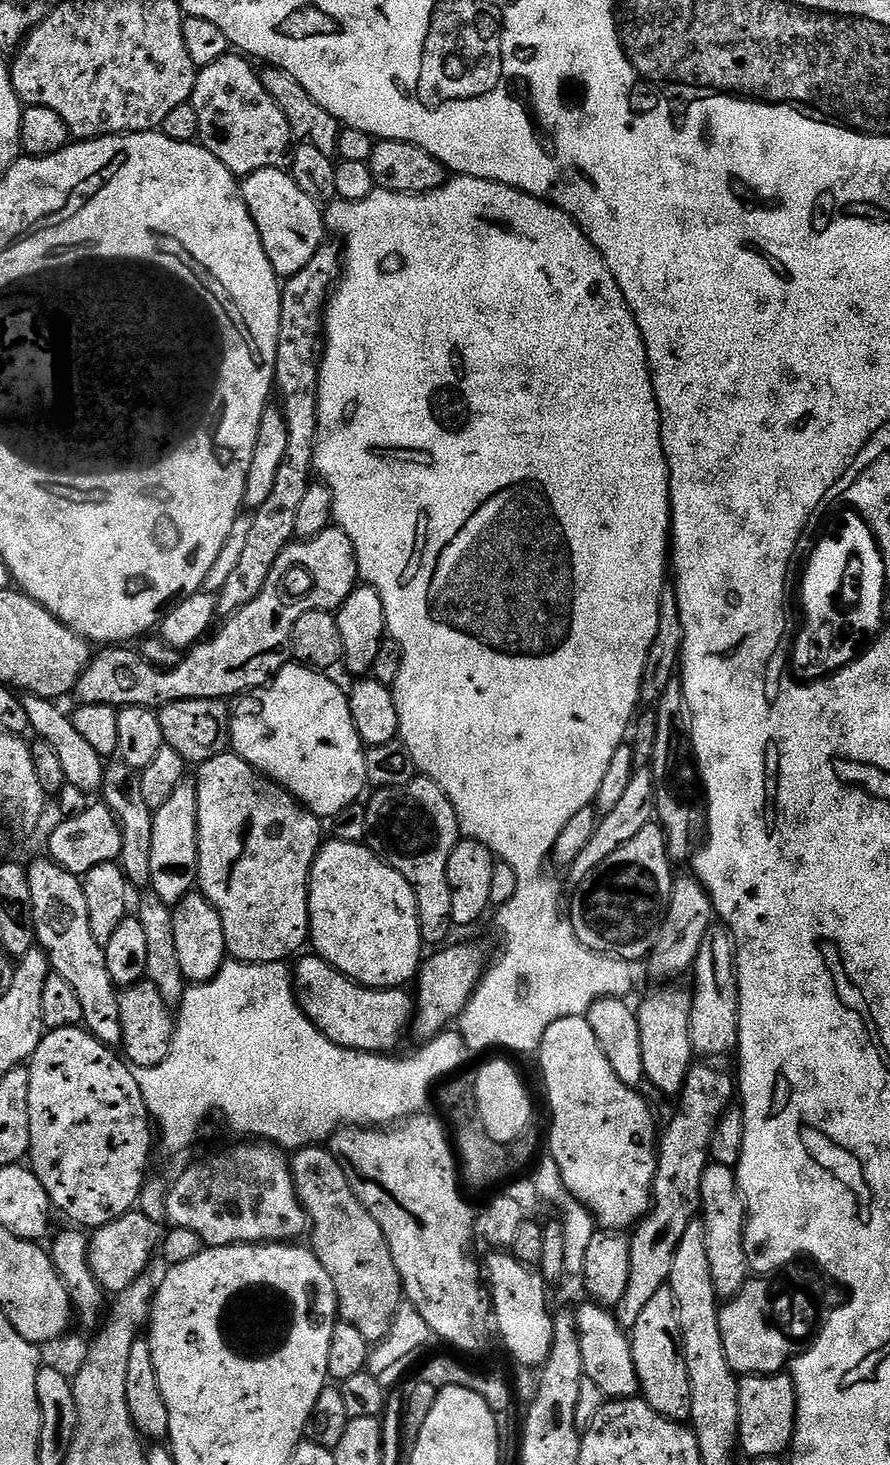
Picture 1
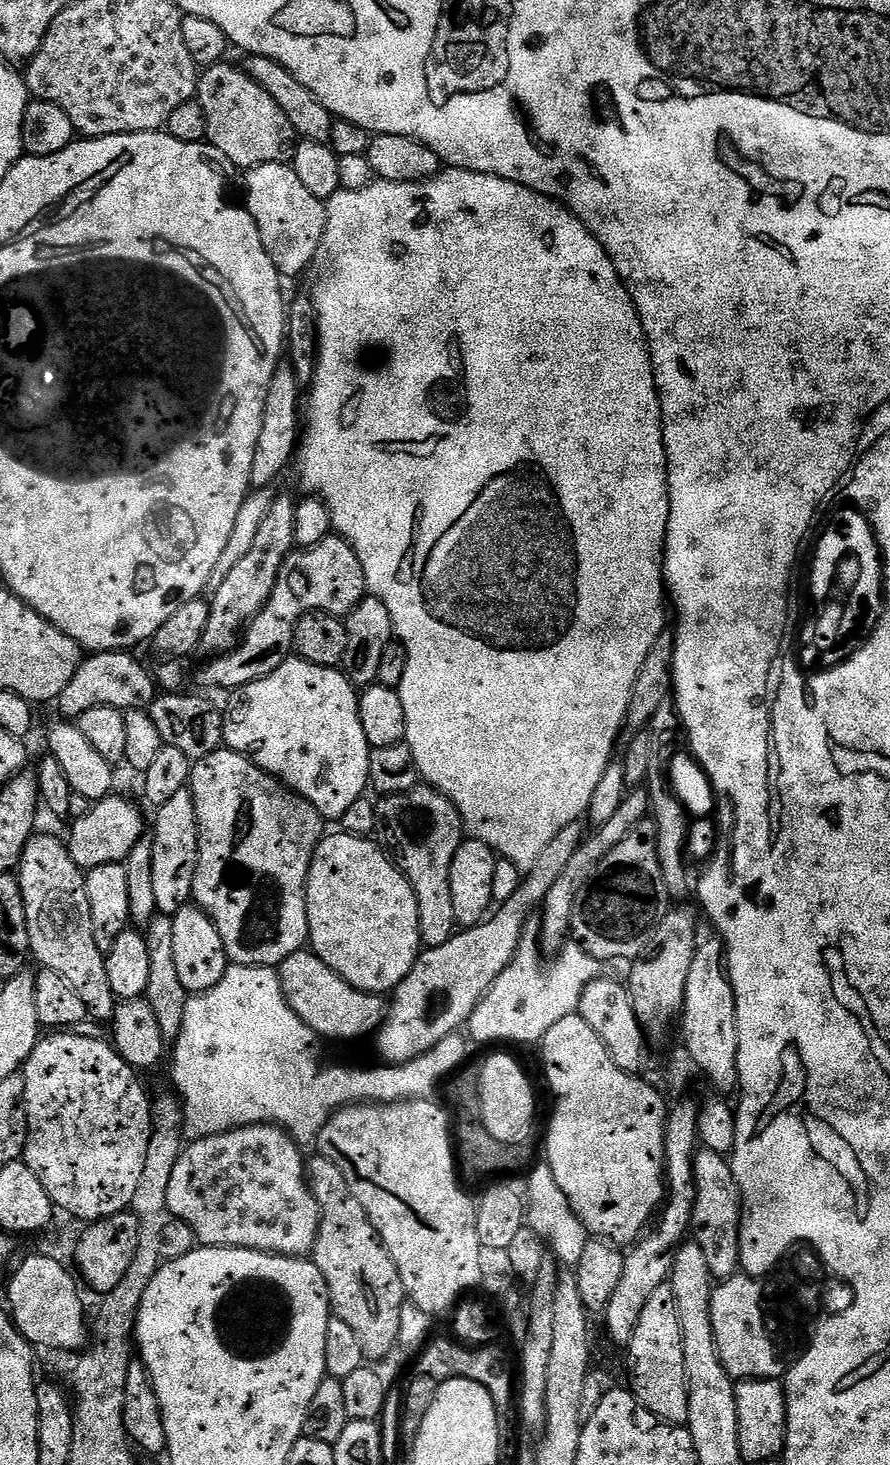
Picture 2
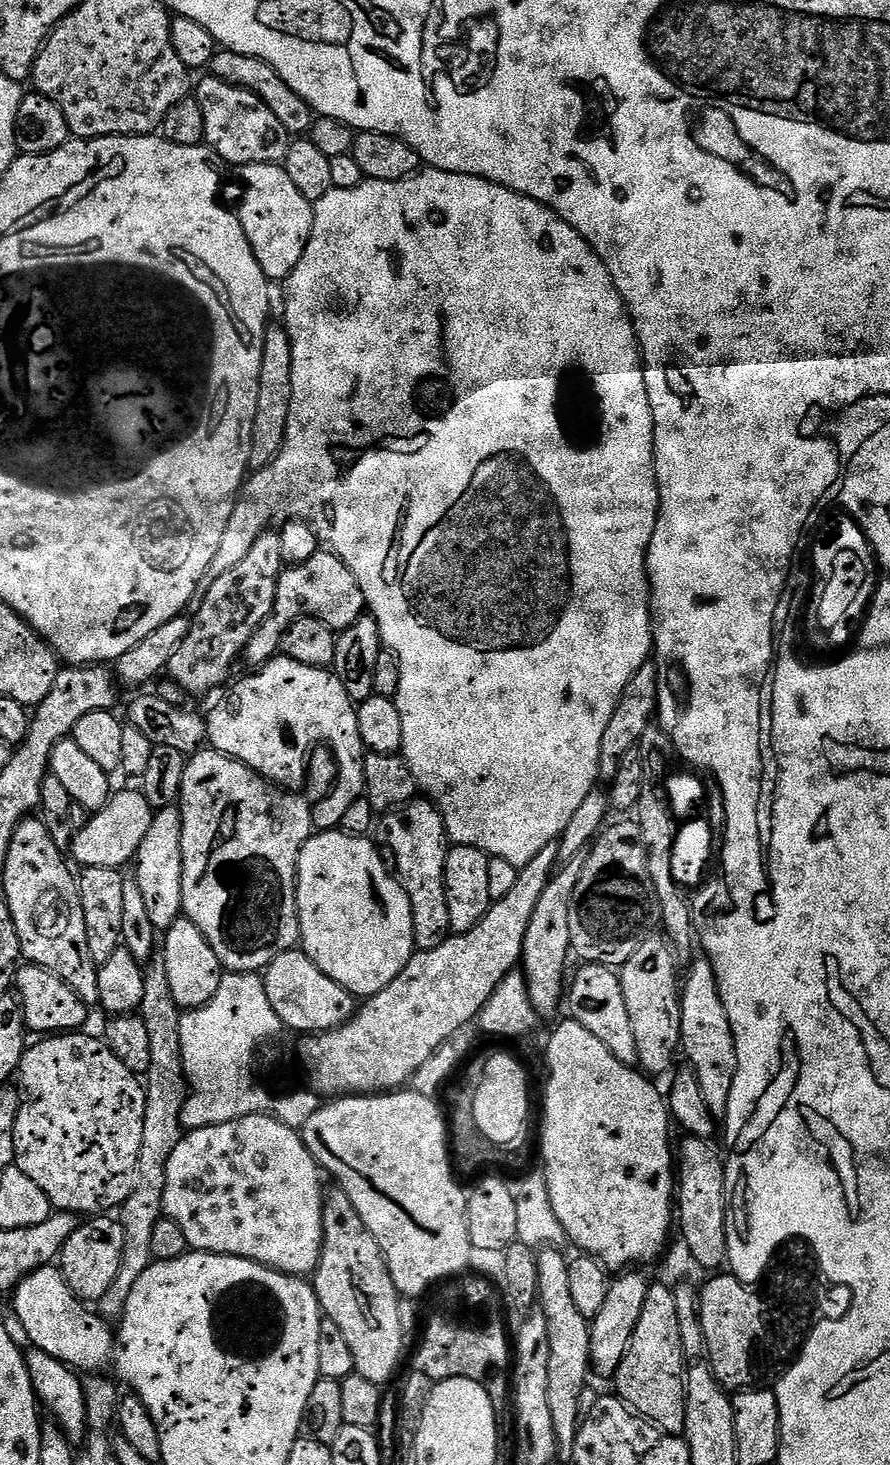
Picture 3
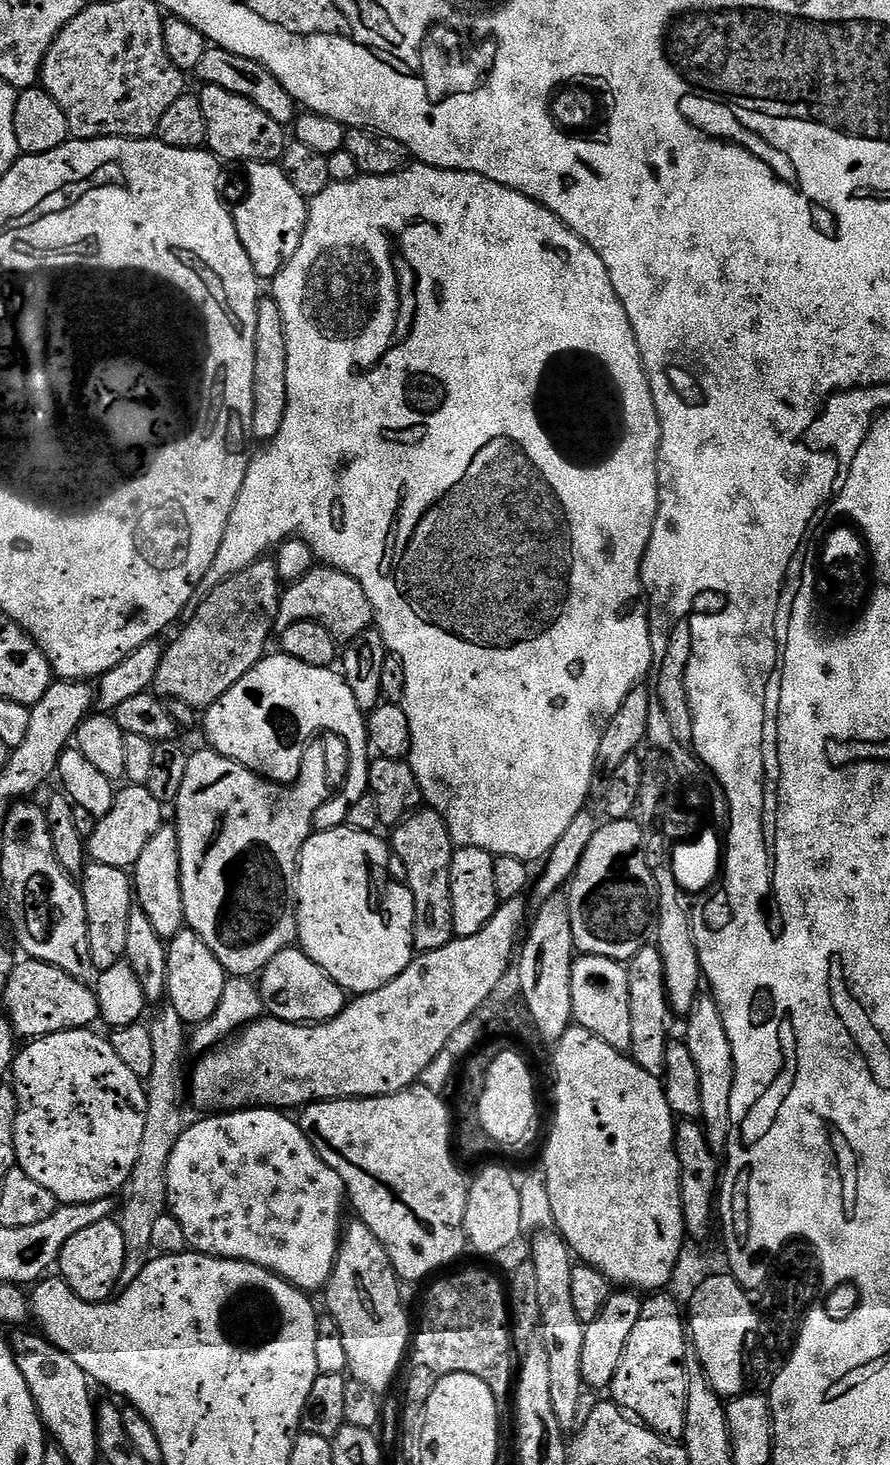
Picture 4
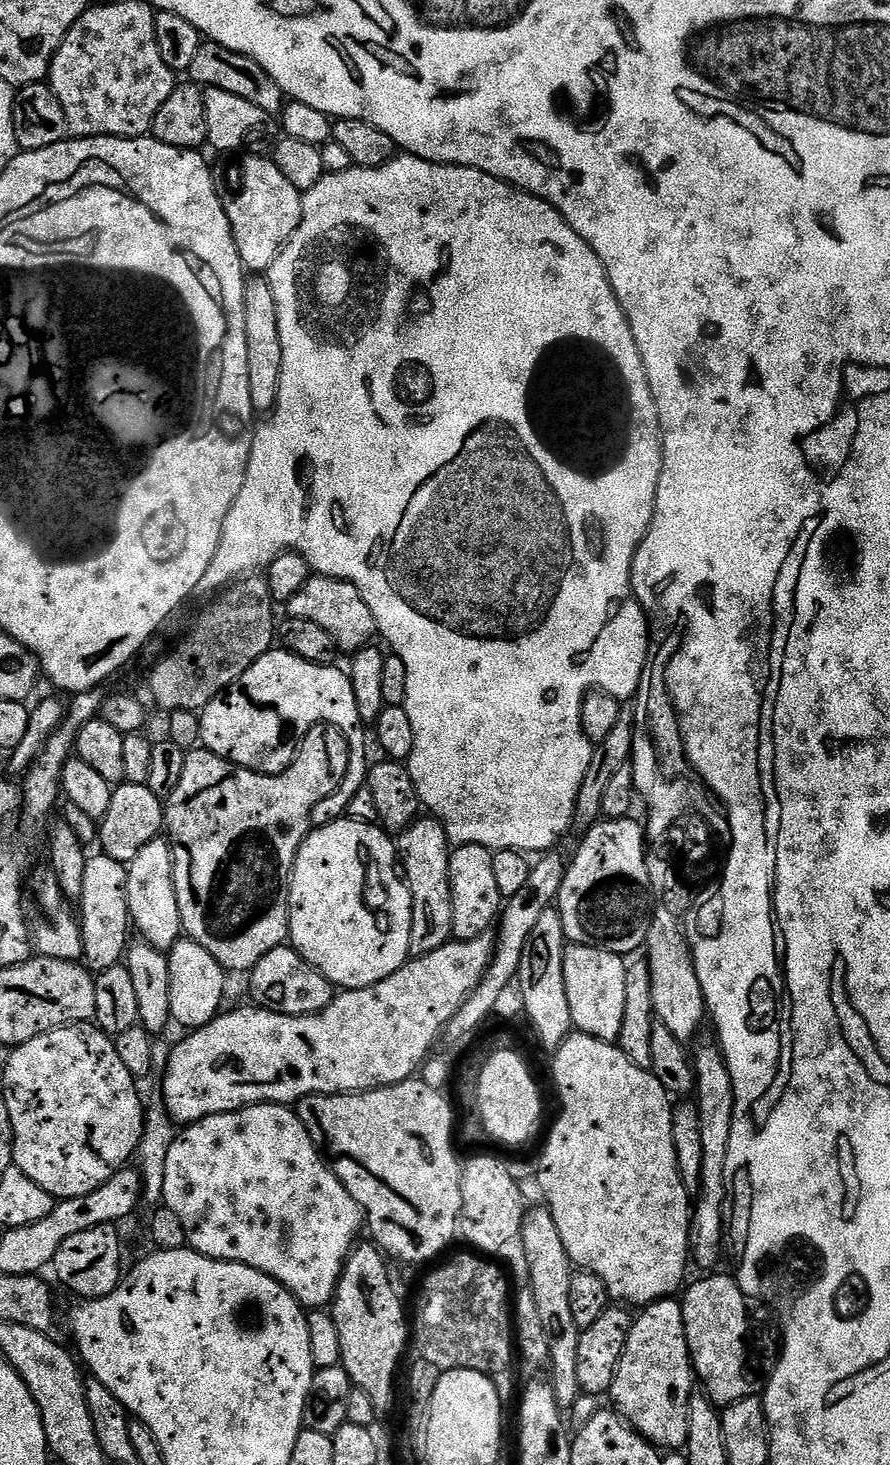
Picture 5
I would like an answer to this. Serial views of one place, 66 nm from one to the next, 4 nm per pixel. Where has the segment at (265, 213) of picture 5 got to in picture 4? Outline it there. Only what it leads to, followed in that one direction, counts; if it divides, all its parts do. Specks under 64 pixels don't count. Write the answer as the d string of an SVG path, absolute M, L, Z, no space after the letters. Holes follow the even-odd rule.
M252 162L248 168L248 193L244 201L234 208L234 219L238 238L250 254L250 262L256 275L261 278L274 278L294 258L298 242L308 221L309 201L286 178L283 167L276 162Z

